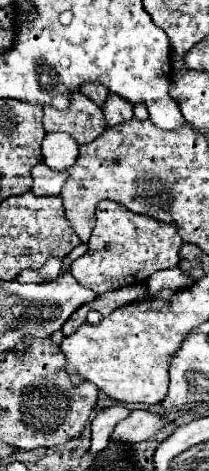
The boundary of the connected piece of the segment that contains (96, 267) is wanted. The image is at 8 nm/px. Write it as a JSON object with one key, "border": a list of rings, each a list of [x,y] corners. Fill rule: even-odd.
{"border":[[[101,201],[97,205],[97,223],[87,243],[87,253],[71,263],[71,275],[85,289],[97,297],[115,291],[123,285],[139,285],[155,271],[173,269],[179,265],[179,233],[175,225],[161,223],[157,219],[133,213],[115,201]],[[133,281],[133,283],[127,283]]]}

